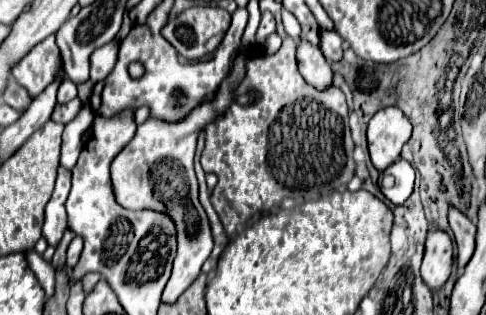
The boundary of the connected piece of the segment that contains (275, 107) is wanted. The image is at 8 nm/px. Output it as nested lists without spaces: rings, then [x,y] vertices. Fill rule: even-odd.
[[[285,38],[283,46],[273,56],[261,56],[257,50],[249,52],[247,76],[239,84],[237,96],[249,92],[259,94],[253,104],[231,104],[227,114],[219,116],[211,126],[205,128],[205,150],[201,156],[203,170],[219,178],[211,194],[211,204],[219,214],[219,220],[229,238],[235,236],[237,226],[245,224],[255,212],[263,212],[269,202],[271,206],[277,206],[285,196],[295,200],[317,200],[345,188],[355,174],[355,144],[347,122],[345,94],[335,86],[329,86],[327,90],[317,90],[315,86],[305,82],[305,78],[297,70],[293,38]]]

